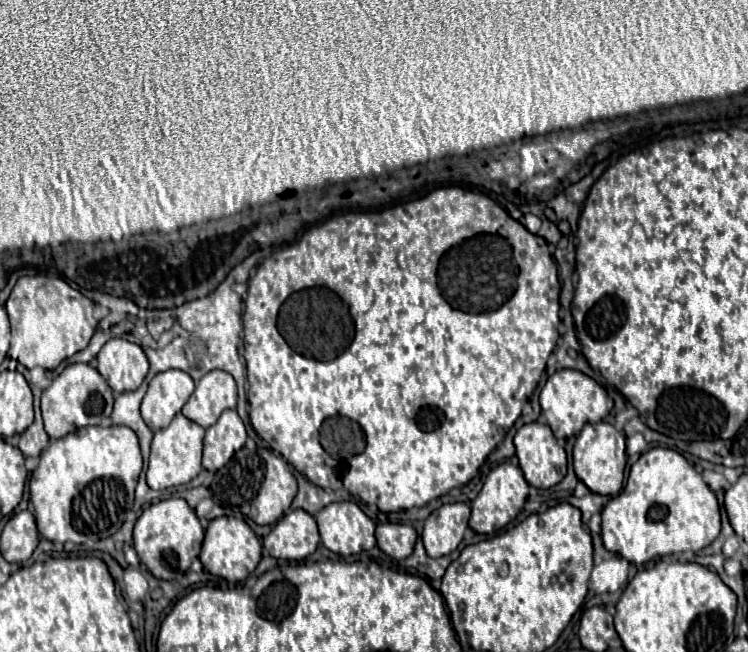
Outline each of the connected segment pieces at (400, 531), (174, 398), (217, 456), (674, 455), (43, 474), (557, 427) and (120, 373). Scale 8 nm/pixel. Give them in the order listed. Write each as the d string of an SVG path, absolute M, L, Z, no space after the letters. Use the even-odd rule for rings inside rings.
M378 524L378 548L394 560L404 560L412 554L416 544L416 530L406 524Z
M182 370L160 372L152 378L142 400L142 418L156 432L172 422L194 394L194 380Z
M236 410L222 412L218 422L206 430L202 466L208 472L220 470L220 466L226 466L228 458L232 458L232 454L236 454L236 450L240 450L246 440L246 428Z
M652 448L632 464L626 486L614 496L602 510L602 542L606 550L622 556L630 564L646 564L654 558L678 554L678 552L698 552L706 548L720 534L720 508L714 492L702 480L702 474L688 464L684 456L670 448Z
M86 426L70 432L64 438L52 440L48 450L40 456L38 468L28 482L30 502L34 504L34 516L38 532L50 542L74 542L84 544L88 540L104 540L114 536L126 520L126 512L132 510L134 488L142 470L142 454L136 434L126 426Z
M558 370L542 388L540 406L554 436L558 440L566 440L570 436L576 436L584 424L600 422L608 414L608 394L598 382L578 370Z
M112 338L102 346L96 368L106 378L108 386L120 394L136 390L142 384L148 374L148 358L138 344Z

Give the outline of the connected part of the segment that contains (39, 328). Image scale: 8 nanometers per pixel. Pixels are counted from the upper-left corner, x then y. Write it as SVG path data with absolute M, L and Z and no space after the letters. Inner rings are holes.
M54 276L20 278L6 302L6 310L12 324L12 342L8 354L28 370L36 366L44 370L56 370L60 362L88 346L98 326L92 316L92 300L74 290L62 278Z

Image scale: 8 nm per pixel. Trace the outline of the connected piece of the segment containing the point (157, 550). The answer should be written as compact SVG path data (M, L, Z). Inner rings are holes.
M168 498L148 506L134 526L134 548L140 562L160 580L174 580L184 574L192 560L200 554L204 530L196 518L196 512L184 502L184 498Z

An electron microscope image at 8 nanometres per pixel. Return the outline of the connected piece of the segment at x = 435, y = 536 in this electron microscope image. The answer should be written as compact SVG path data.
M462 502L444 504L438 510L434 510L426 518L422 532L422 542L426 546L428 556L440 558L454 552L464 538L468 520L470 520L470 506Z

